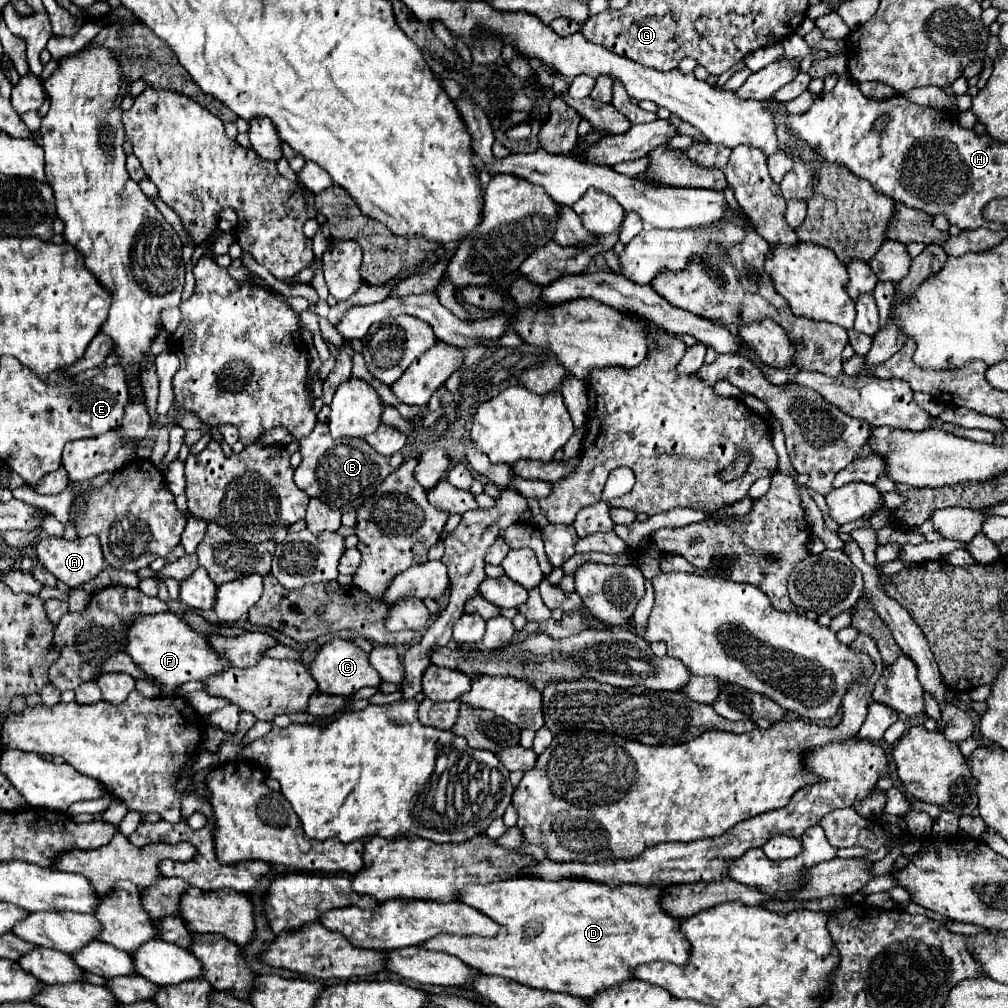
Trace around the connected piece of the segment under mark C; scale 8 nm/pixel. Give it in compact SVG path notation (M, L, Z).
M332 638L330 642L326 642L320 648L318 656L314 658L310 666L310 674L316 680L318 690L330 696L350 696L364 686L380 686L380 676L368 662L368 654L346 638Z

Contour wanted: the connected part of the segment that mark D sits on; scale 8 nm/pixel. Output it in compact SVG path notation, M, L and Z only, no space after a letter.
M518 878L500 883L466 886L462 888L462 892L458 892L458 900L478 908L490 920L500 922L500 926L504 928L504 936L434 936L420 946L424 946L426 950L452 954L480 974L502 976L530 988L566 992L572 996L588 998L600 990L630 980L632 968L636 968L638 964L648 964L654 960L666 960L674 964L688 962L690 944L680 934L680 920L666 914L658 904L658 898L662 894L664 890L656 886L622 884L620 888L608 888L606 884L588 880L552 882L542 878Z

